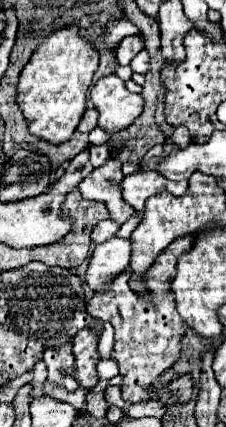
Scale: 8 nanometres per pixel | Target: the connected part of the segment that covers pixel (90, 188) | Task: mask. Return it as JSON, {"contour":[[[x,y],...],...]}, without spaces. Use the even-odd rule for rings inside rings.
{"contour":[[[111,153],[111,159],[107,159],[107,163],[93,169],[93,173],[79,183],[81,195],[85,199],[103,201],[109,209],[110,218],[120,225],[135,215],[135,209],[121,197],[121,181],[121,161],[117,159],[117,153]]]}

